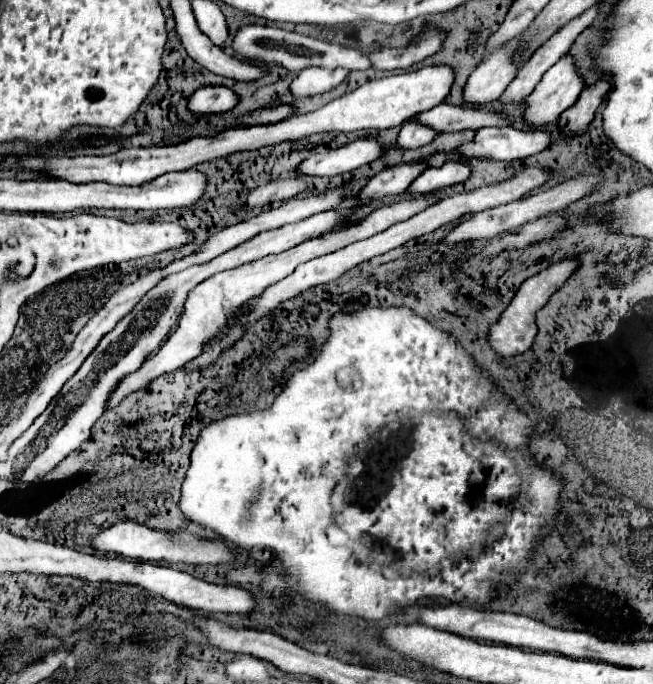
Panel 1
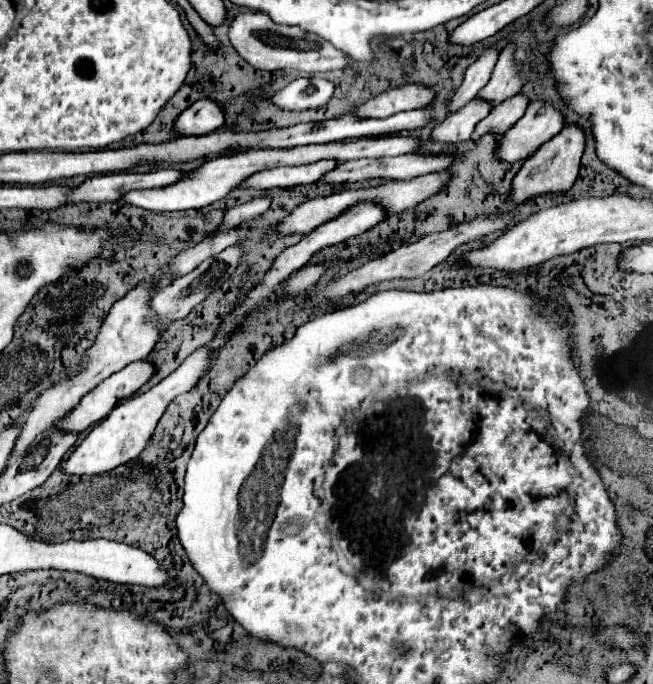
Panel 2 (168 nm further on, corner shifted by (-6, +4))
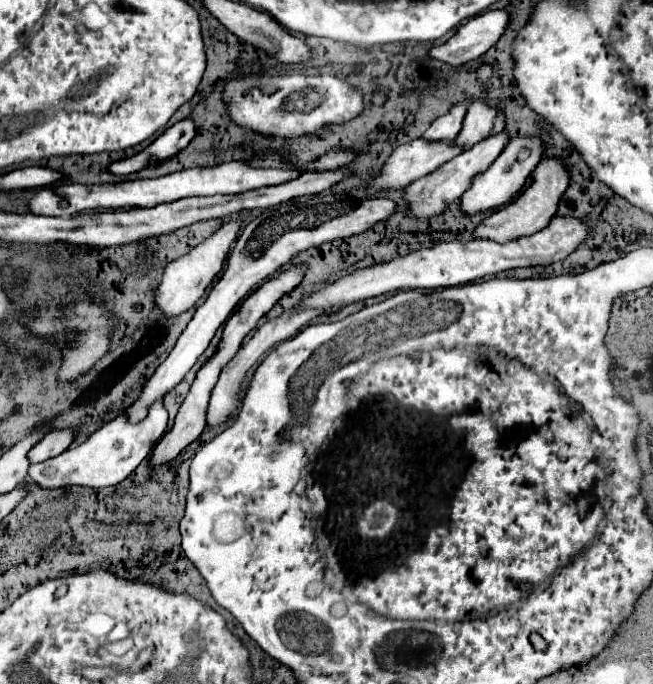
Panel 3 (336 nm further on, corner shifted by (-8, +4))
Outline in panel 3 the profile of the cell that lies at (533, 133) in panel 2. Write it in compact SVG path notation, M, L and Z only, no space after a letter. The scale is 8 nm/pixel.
M528 137L512 139L506 145L506 149L496 157L496 161L488 167L488 171L482 175L476 175L472 189L466 191L460 199L460 211L464 215L476 215L476 213L492 211L506 203L512 203L520 195L528 175L534 171L536 163L540 159L540 155L542 155L542 143L538 139L528 139Z

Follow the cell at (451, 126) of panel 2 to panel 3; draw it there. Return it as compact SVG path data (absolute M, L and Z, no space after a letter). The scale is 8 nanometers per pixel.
M416 139L410 141L406 145L400 145L394 149L394 153L386 159L386 163L380 169L380 175L374 177L368 185L366 185L366 195L374 195L378 191L394 191L394 189L402 189L406 185L410 185L412 181L428 175L430 171L438 169L442 163L446 163L448 159L452 159L454 155L462 153L458 147L452 145L452 141L440 141L440 143L428 143L424 139Z

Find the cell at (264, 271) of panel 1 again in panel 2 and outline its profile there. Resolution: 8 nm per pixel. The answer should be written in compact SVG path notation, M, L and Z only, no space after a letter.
M136 361L124 367L124 371L116 371L116 375L104 379L104 383L100 383L88 395L84 395L84 399L70 415L66 415L60 427L68 431L84 431L90 425L98 423L120 401L132 397L152 377L152 369L156 371L156 363Z

